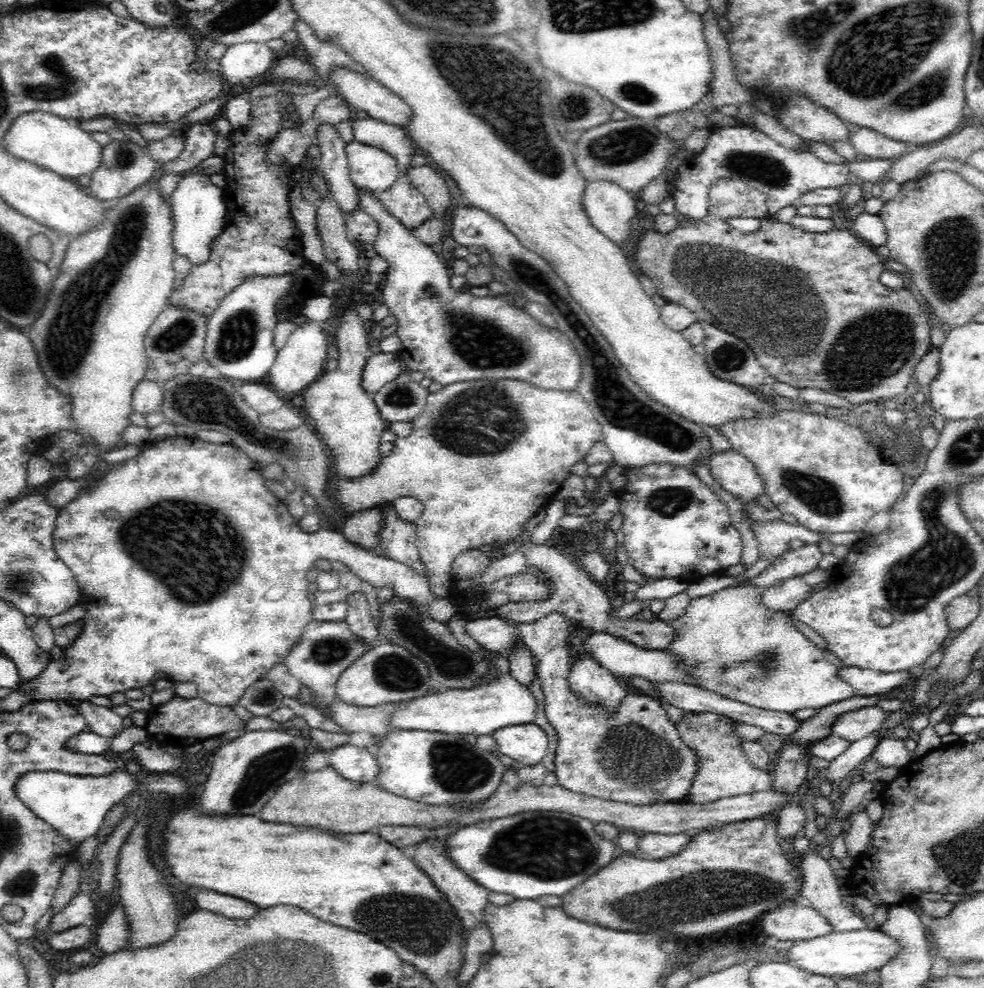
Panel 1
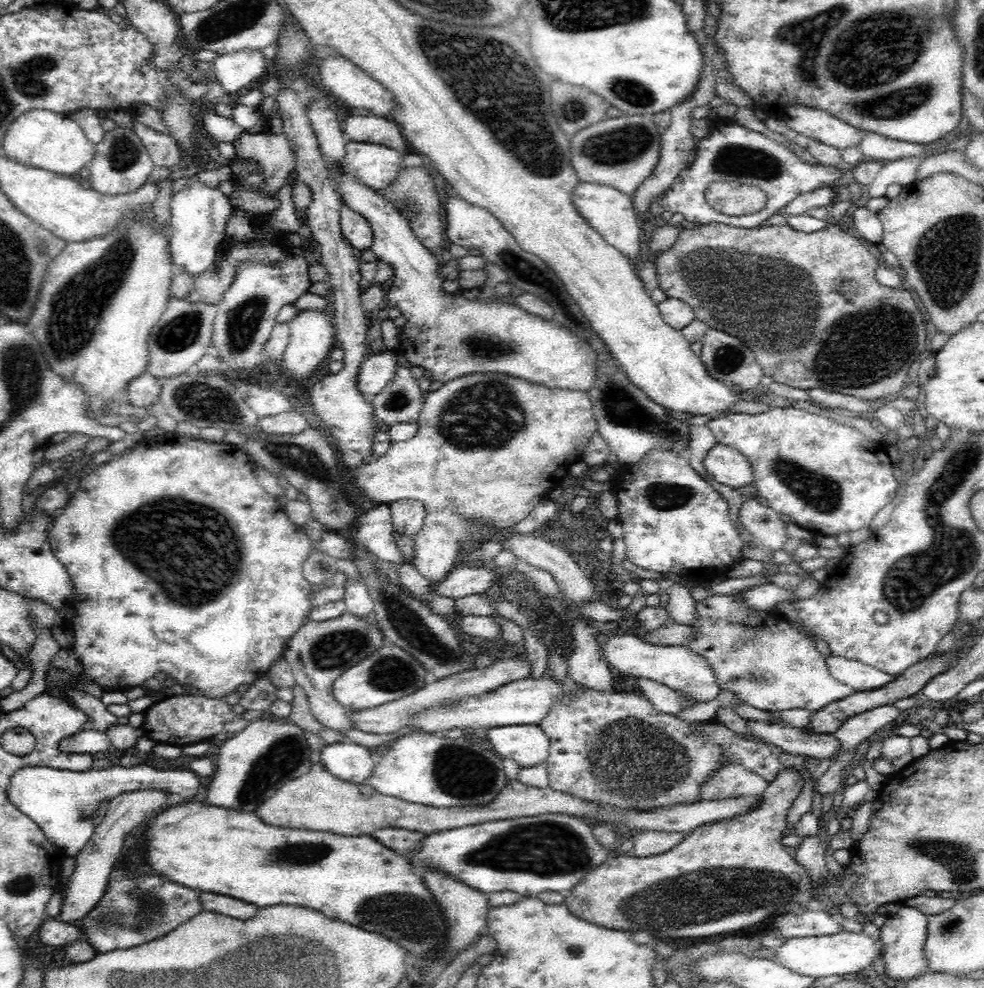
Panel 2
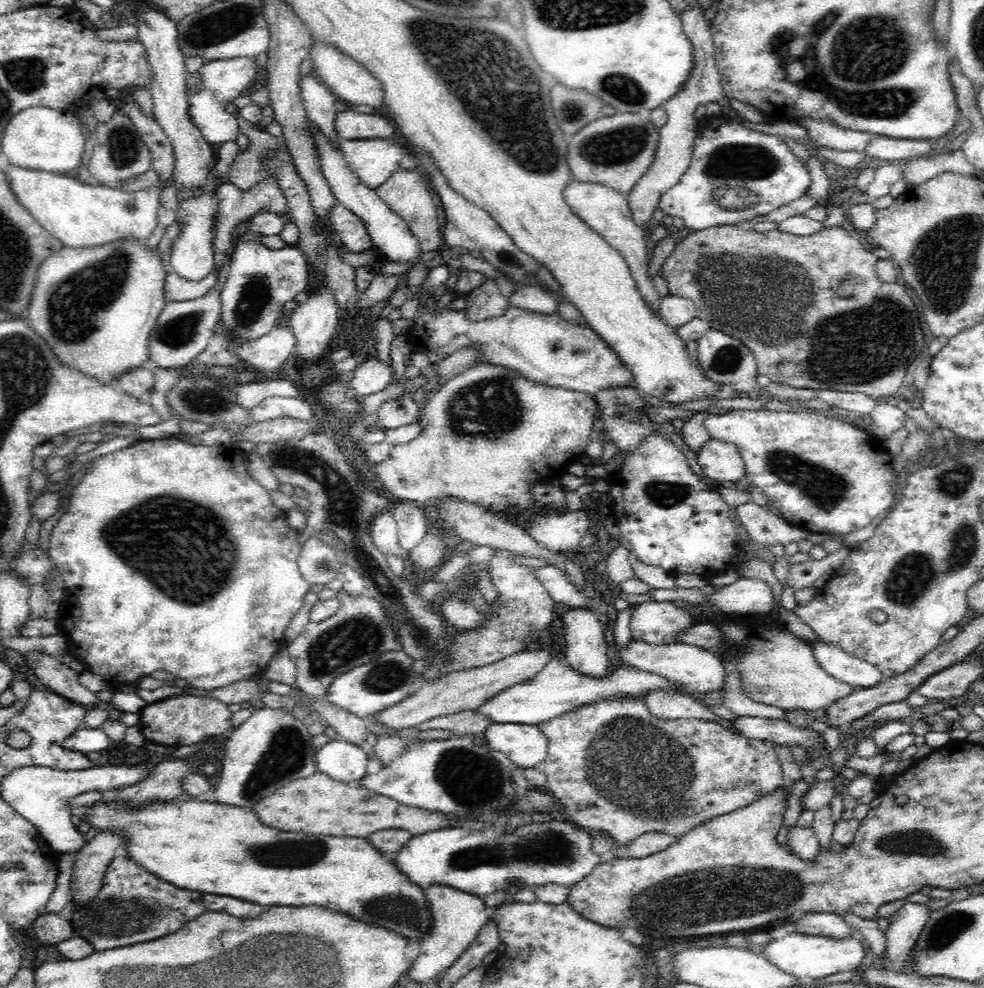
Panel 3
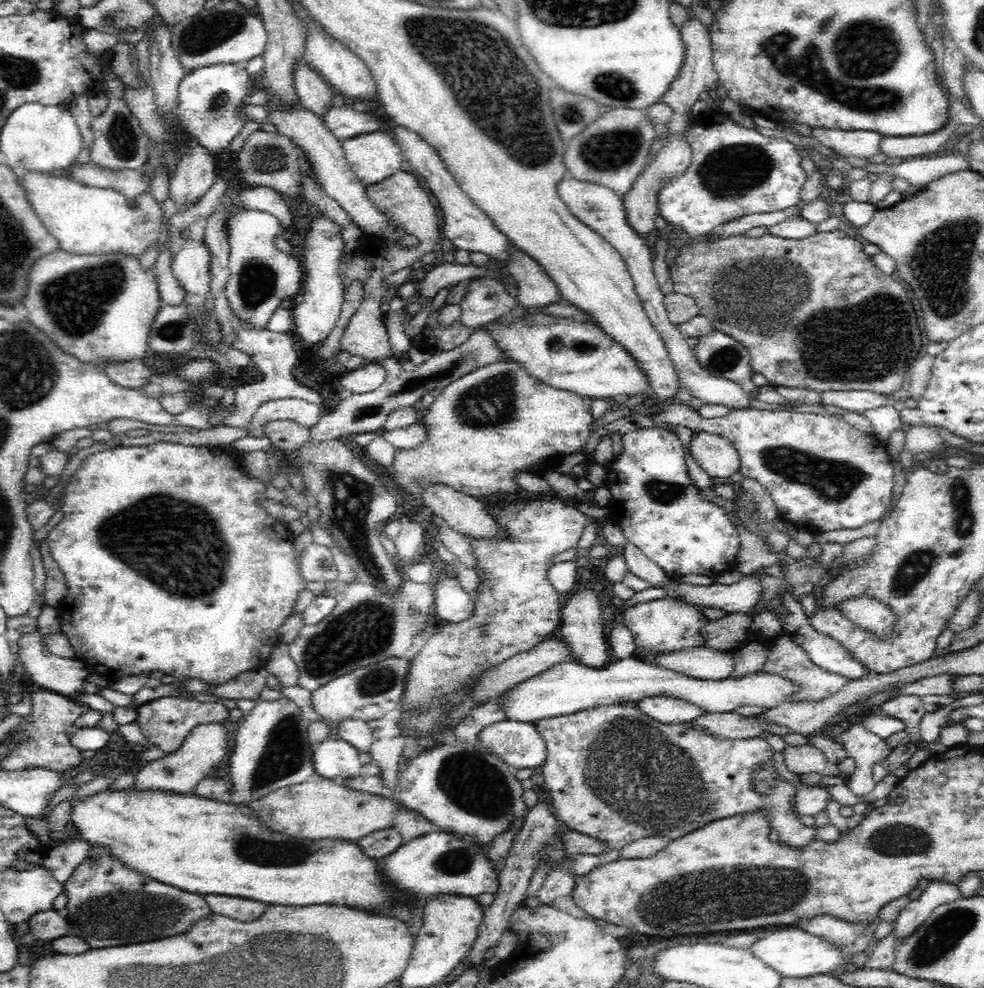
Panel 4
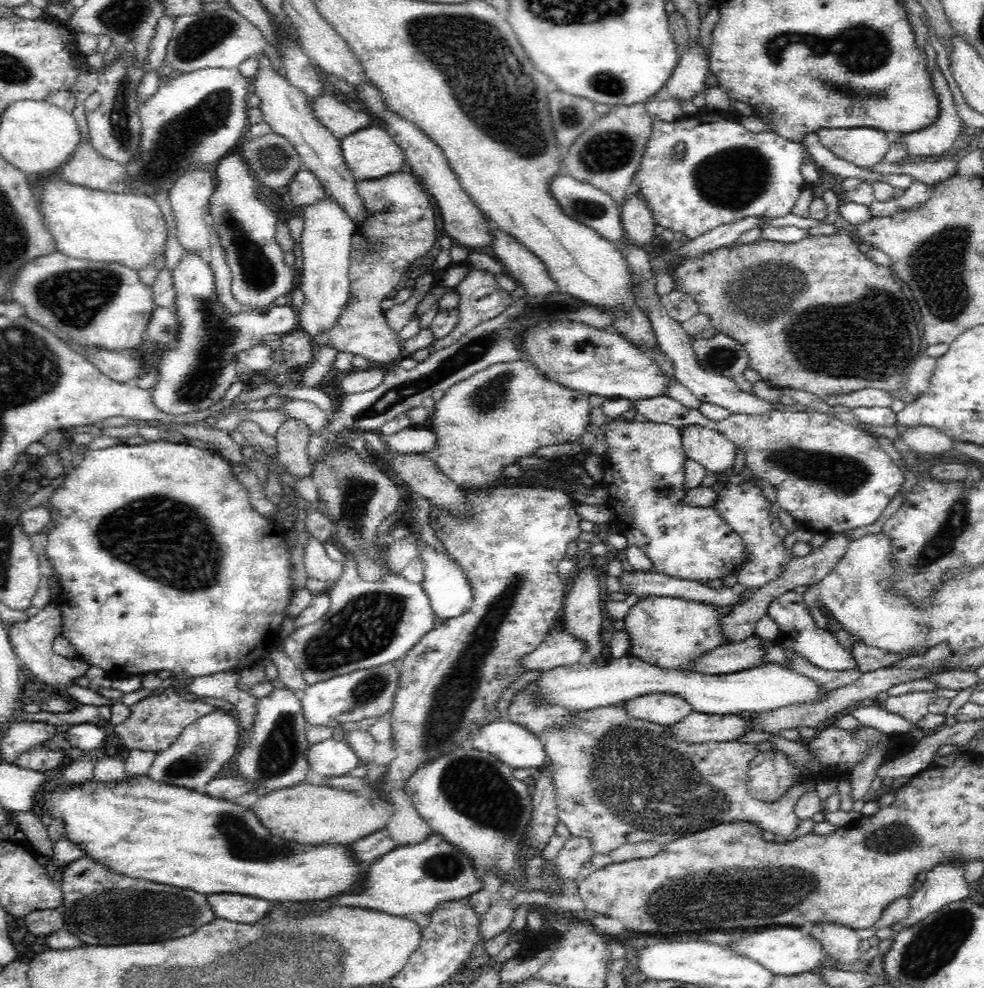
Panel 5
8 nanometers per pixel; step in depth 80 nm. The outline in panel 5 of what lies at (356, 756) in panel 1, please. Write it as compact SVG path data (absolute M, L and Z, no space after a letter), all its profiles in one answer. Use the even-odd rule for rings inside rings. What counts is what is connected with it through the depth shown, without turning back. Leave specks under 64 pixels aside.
M332 738L310 744L306 752L309 769L323 777L347 775L359 766L356 753L347 741Z

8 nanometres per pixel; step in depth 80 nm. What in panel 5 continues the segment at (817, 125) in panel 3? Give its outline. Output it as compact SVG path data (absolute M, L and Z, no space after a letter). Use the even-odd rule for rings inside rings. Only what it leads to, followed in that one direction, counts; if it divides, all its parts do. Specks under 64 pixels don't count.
M864 126L823 128L816 133L819 141L838 158L870 171L884 160L892 137L883 130Z

